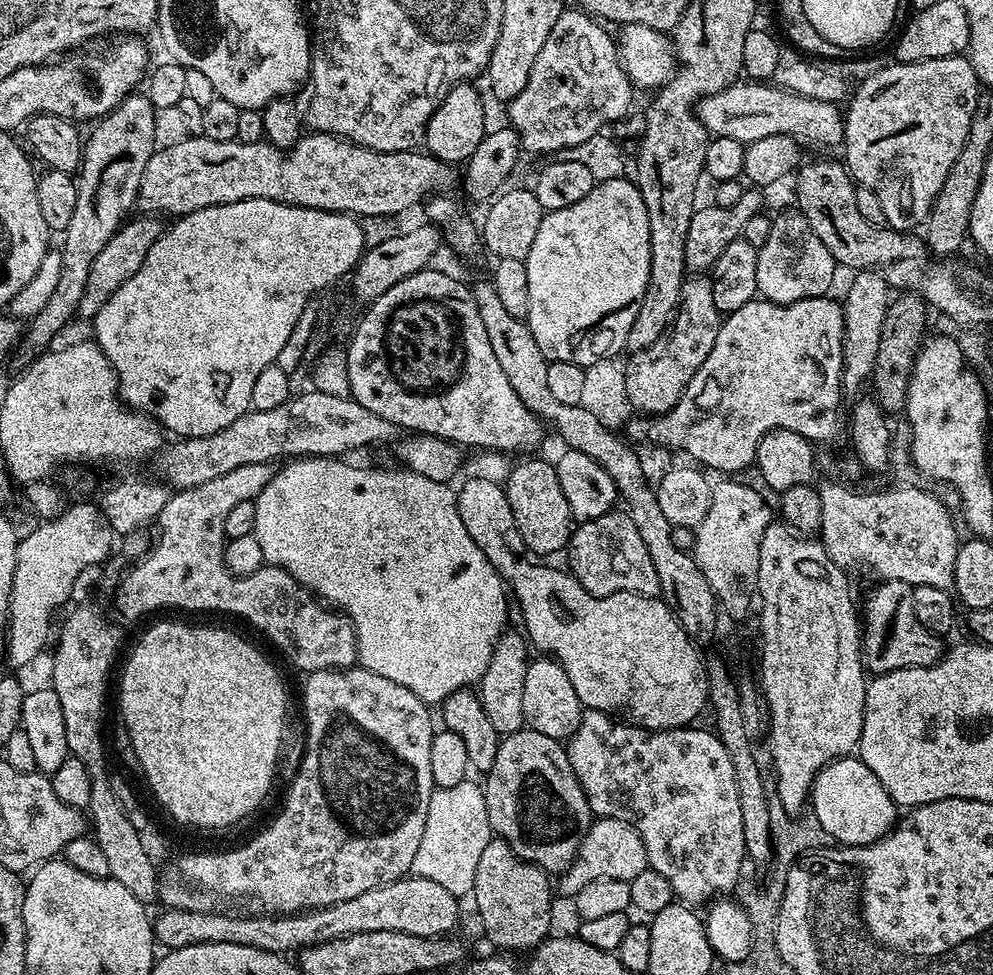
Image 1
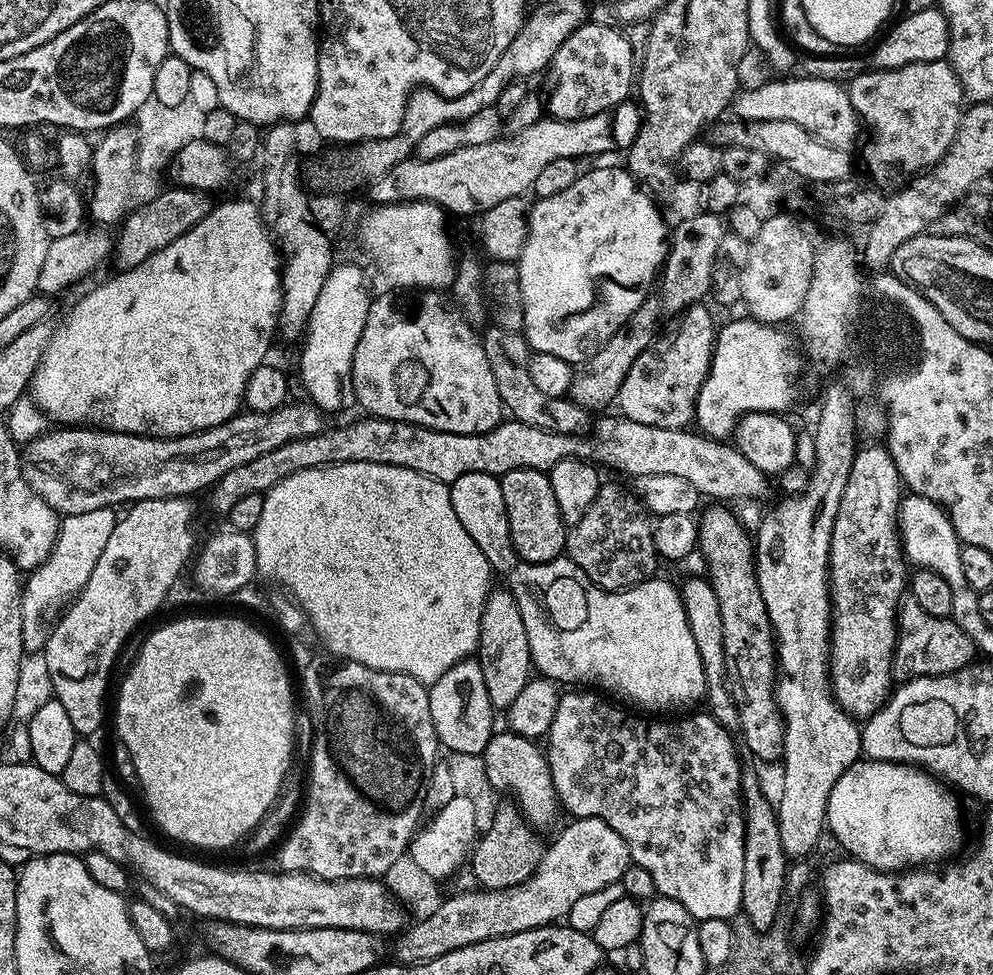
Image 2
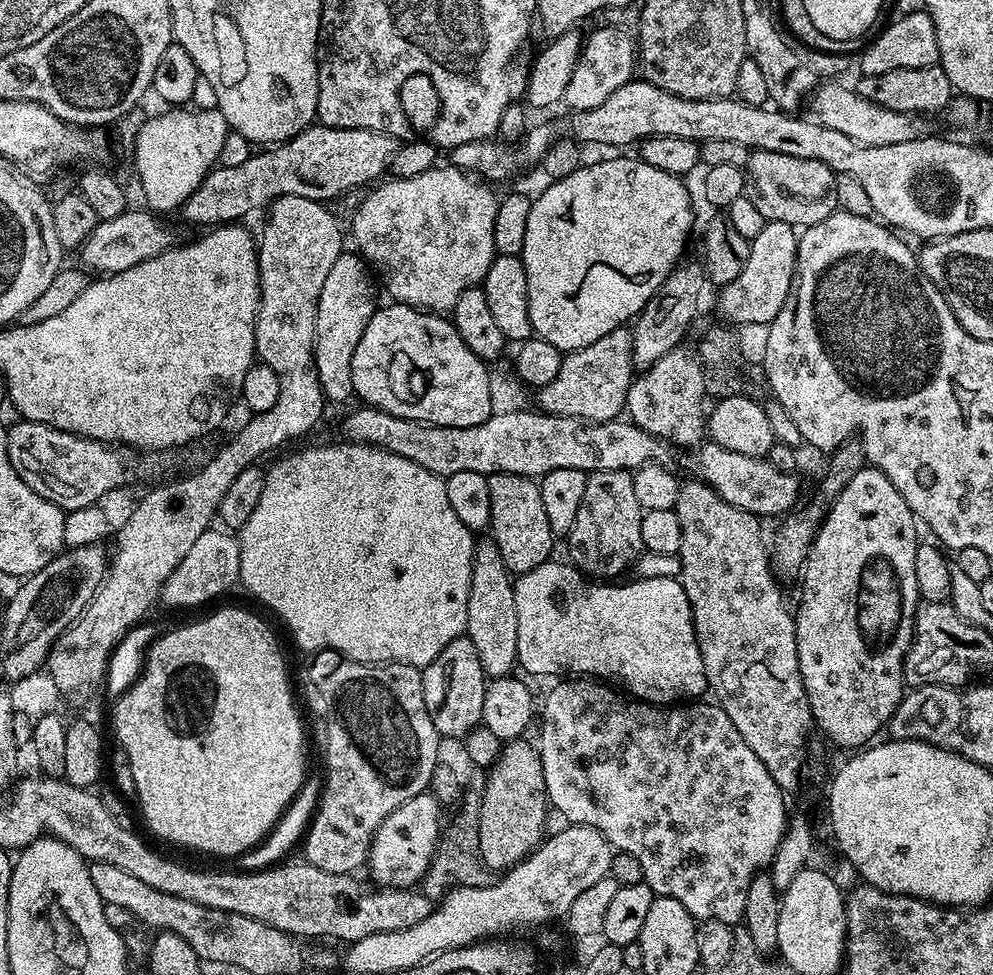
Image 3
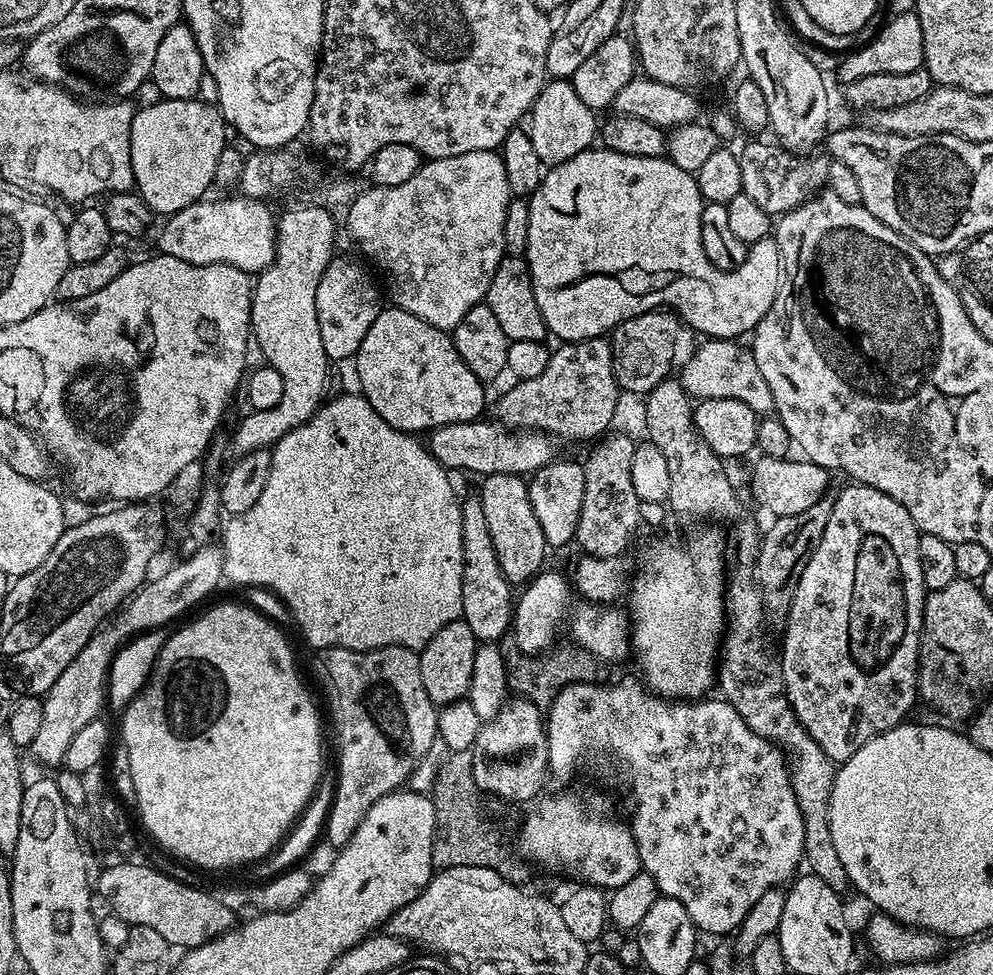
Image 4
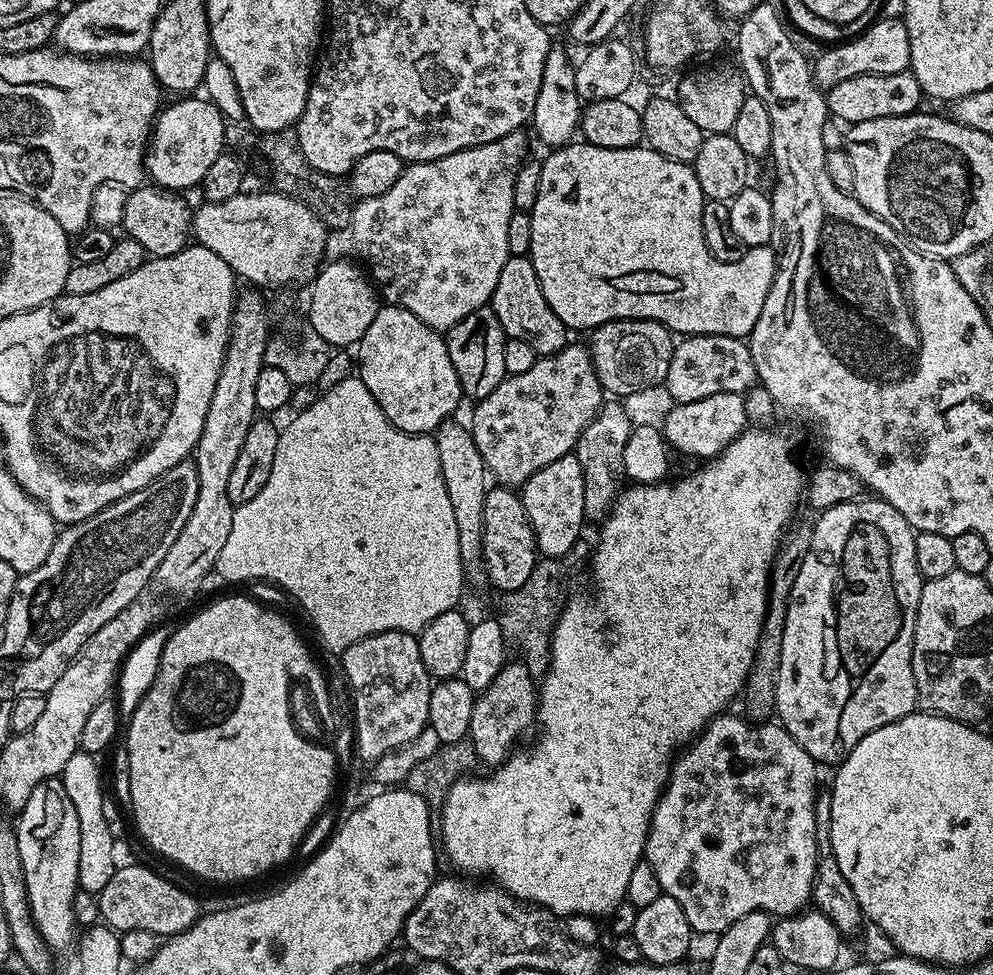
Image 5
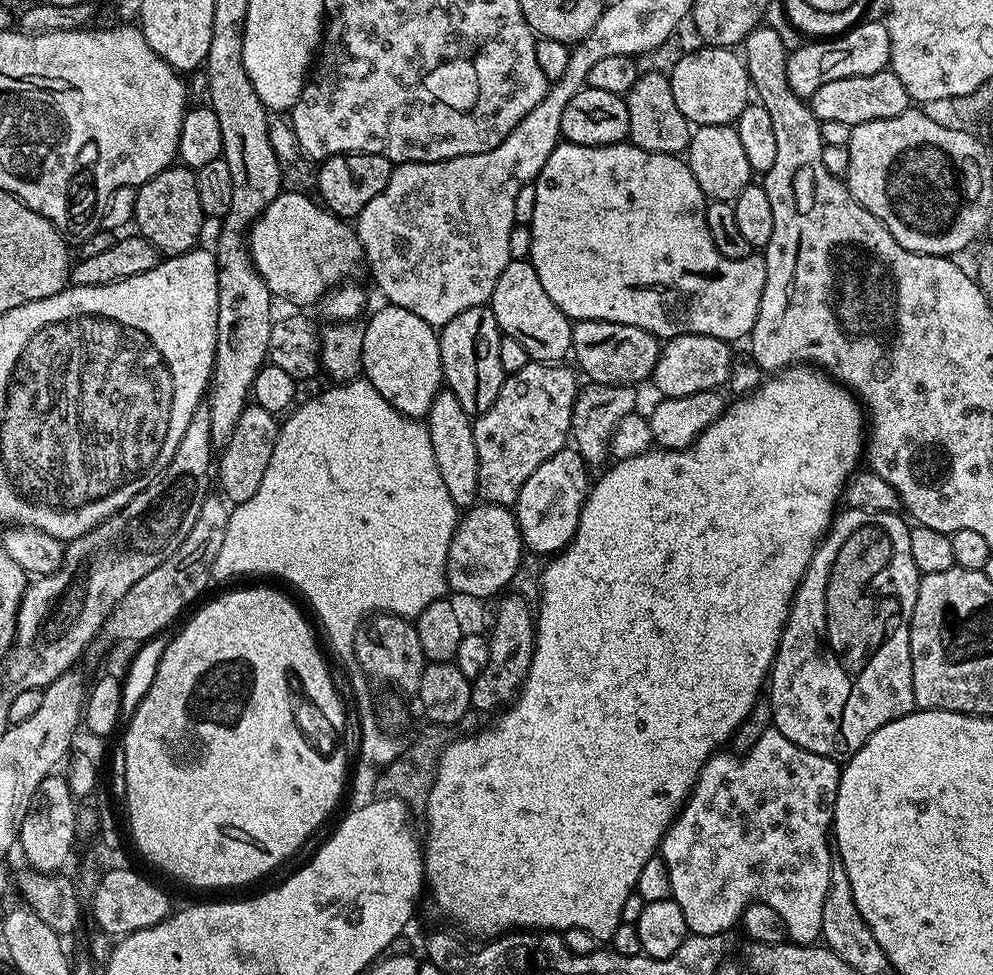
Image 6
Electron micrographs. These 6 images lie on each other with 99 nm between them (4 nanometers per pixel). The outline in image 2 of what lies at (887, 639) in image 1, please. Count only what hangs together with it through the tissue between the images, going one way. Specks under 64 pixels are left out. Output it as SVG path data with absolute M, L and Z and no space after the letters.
M911 594L905 595L900 602L896 649L892 655L893 681L916 680L919 676L945 676L966 668L973 663L977 648L970 638L959 629L952 619L946 616L926 614Z

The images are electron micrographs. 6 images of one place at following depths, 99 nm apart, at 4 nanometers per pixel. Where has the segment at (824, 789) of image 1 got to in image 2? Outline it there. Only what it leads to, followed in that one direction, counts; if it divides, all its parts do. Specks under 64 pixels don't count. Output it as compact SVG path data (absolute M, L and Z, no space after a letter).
M861 758L846 769L842 778L838 778L834 790L830 790L826 828L851 859L860 860L879 872L899 872L928 866L933 862L944 862L965 847L964 828L960 825L960 804L955 795L957 793L949 785L937 780L923 768Z

